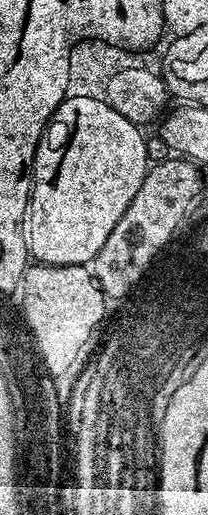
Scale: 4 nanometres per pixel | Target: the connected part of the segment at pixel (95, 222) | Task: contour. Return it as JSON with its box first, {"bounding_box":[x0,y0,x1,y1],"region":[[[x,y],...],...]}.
{"bounding_box":[25,93,149,267],"region":[[[91,93],[86,95],[68,94],[67,98],[63,100],[63,104],[55,110],[51,122],[47,124],[47,130],[44,131],[43,137],[39,141],[39,147],[35,151],[33,178],[31,179],[31,198],[27,204],[27,218],[25,220],[27,249],[30,258],[35,263],[48,263],[54,267],[77,267],[90,264],[95,254],[101,249],[101,245],[105,245],[105,237],[109,237],[109,233],[113,233],[113,225],[117,225],[117,221],[121,221],[121,213],[125,213],[125,209],[129,209],[129,201],[133,201],[133,197],[137,197],[137,189],[141,189],[141,181],[145,181],[147,176],[149,160],[144,132],[138,126],[126,120],[108,102],[99,97],[94,99],[95,97]]]}

